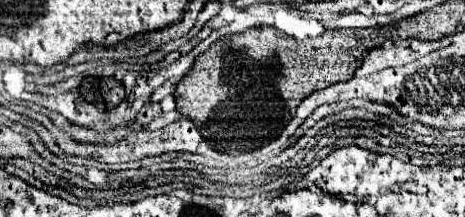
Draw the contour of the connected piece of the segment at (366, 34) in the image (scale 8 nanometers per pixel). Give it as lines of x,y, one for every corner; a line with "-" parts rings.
393,25
339,29
325,31
317,39
297,41
273,27
253,27
239,35
221,37
197,57
191,71
177,83
177,111
197,125
215,151
253,151
261,141
279,137
297,105
315,89
349,81
361,65
363,53
389,39
389,31

